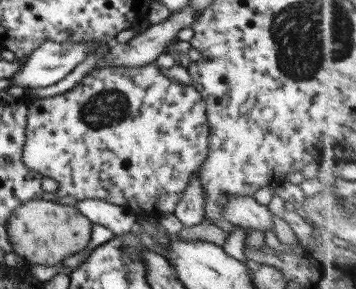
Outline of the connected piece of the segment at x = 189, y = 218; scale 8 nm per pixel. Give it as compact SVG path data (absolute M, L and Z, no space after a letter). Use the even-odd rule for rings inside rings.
M197 173L193 174L173 214L183 227L194 227L194 225L204 223L203 198L204 190L198 182Z

